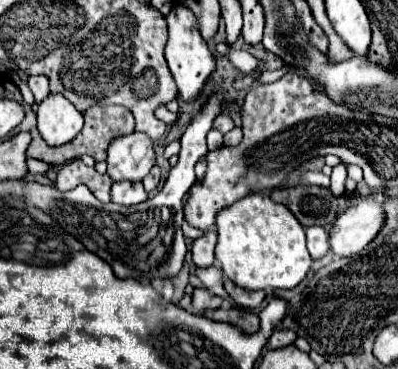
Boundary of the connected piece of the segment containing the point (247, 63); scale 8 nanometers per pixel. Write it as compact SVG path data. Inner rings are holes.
M225 42L219 43L215 46L215 50L223 56L227 56L229 58L229 62L235 66L235 68L239 68L241 72L249 72L249 70L257 70L257 68L261 68L261 64L259 64L259 60L255 58L255 56L251 56L249 52L245 52L245 50L233 50L233 48L229 48Z

